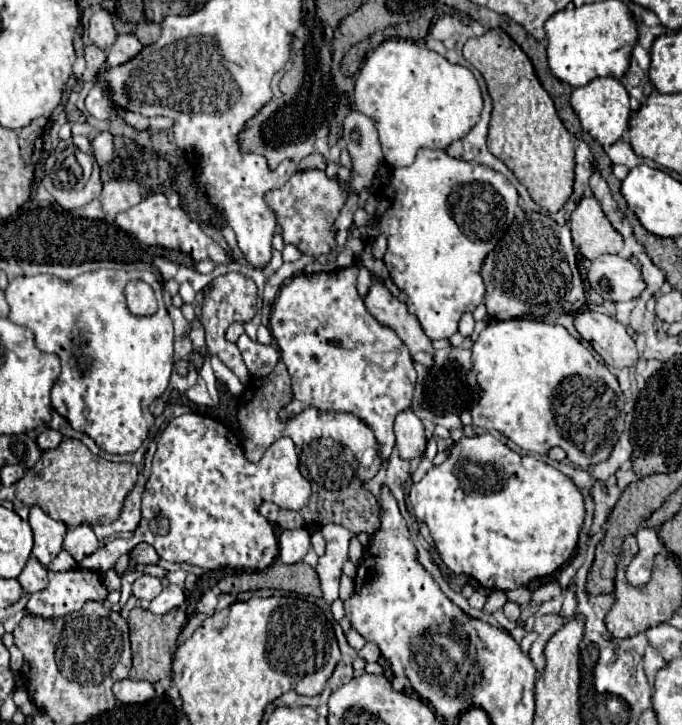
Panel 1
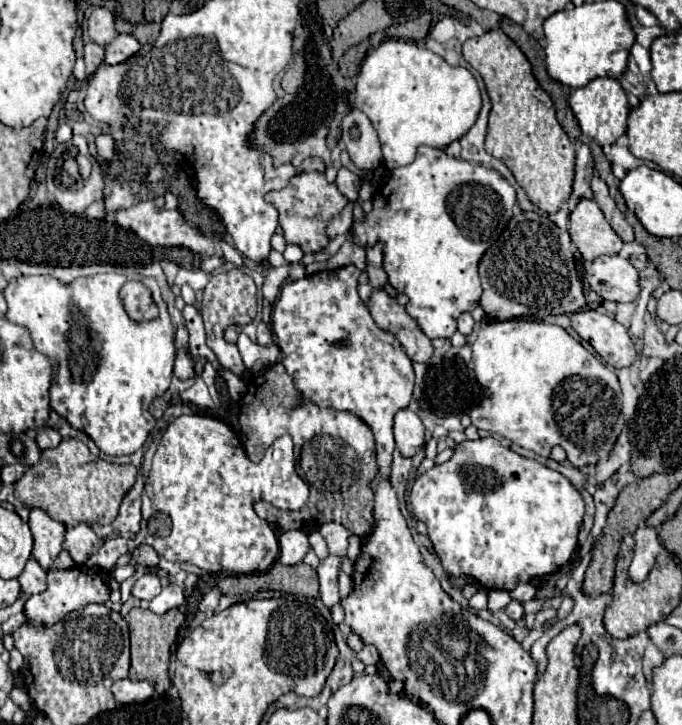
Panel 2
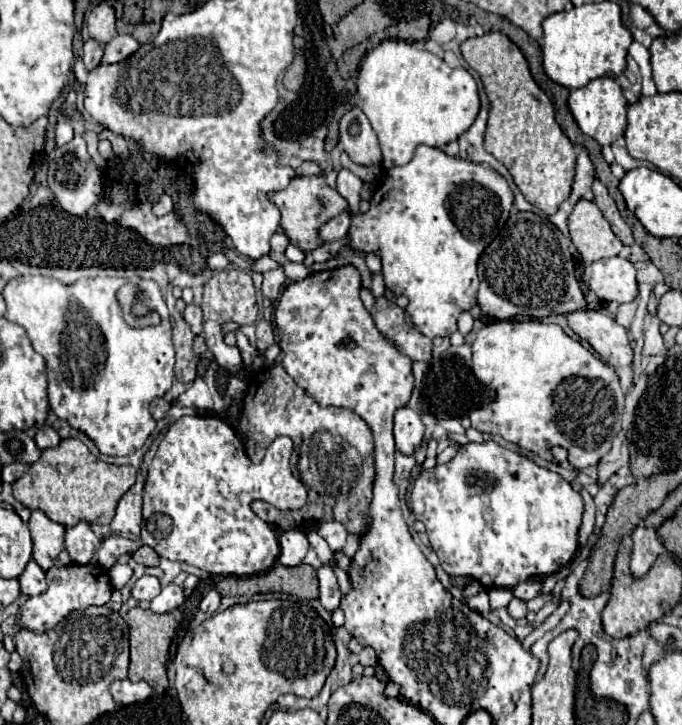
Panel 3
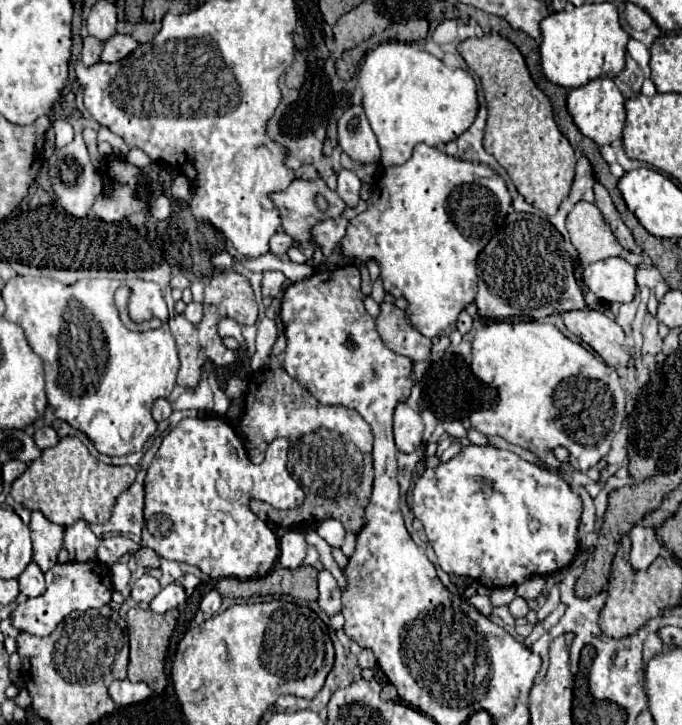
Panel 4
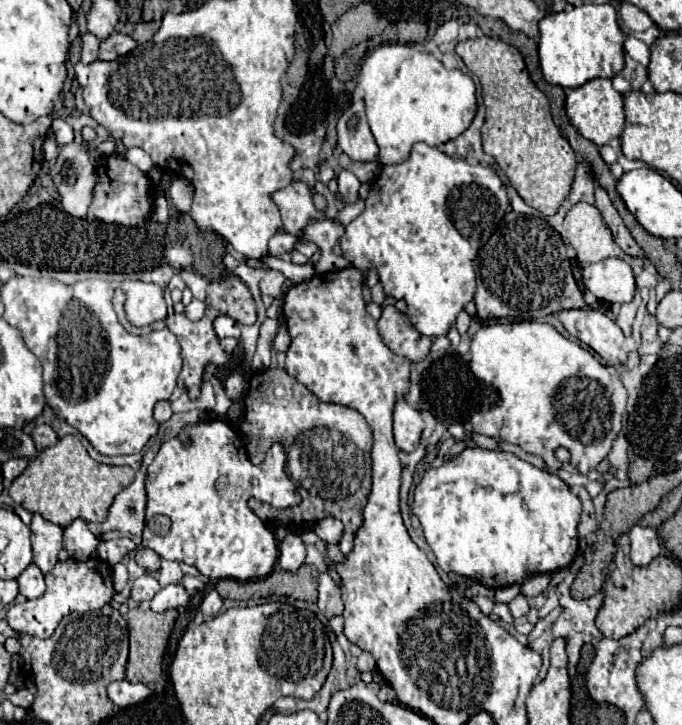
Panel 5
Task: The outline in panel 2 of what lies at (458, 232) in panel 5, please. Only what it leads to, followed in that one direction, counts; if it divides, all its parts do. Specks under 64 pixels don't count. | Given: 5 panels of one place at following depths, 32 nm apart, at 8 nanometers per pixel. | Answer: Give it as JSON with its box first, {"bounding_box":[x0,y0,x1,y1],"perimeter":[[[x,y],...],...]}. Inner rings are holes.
{"bounding_box":[352,146,516,338],"perimeter":[[[420,146],[418,148],[418,154],[416,154],[416,160],[408,166],[402,166],[402,168],[396,168],[388,180],[388,184],[382,188],[382,192],[376,194],[374,198],[374,208],[370,214],[366,214],[366,218],[362,222],[354,222],[352,226],[352,234],[356,238],[358,244],[362,244],[364,248],[370,248],[374,246],[378,240],[384,240],[386,248],[384,248],[384,268],[388,272],[388,282],[402,294],[406,294],[410,300],[406,304],[406,312],[418,322],[418,326],[422,328],[422,332],[428,336],[428,338],[450,338],[454,332],[456,332],[456,320],[462,312],[472,312],[478,304],[480,304],[480,276],[478,276],[478,264],[484,256],[484,252],[496,242],[496,236],[500,236],[500,232],[504,232],[504,228],[508,226],[508,220],[512,218],[512,212],[514,212],[514,206],[516,206],[516,190],[514,186],[510,186],[510,182],[496,170],[492,168],[484,168],[480,164],[472,164],[472,162],[466,162],[466,160],[460,160],[460,158],[452,158],[448,156],[444,150],[438,150],[438,148],[428,148],[428,146]]]}

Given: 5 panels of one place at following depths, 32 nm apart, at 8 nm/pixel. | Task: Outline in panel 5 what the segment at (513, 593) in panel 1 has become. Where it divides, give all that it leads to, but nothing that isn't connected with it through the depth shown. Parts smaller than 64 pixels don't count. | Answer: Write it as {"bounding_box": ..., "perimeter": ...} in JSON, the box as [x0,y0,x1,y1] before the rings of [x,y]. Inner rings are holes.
{"bounding_box":[520,574,550,596],"perimeter":[[[536,574],[532,578],[528,578],[522,586],[520,586],[520,594],[524,596],[538,596],[542,594],[550,584],[550,576],[548,574]]]}

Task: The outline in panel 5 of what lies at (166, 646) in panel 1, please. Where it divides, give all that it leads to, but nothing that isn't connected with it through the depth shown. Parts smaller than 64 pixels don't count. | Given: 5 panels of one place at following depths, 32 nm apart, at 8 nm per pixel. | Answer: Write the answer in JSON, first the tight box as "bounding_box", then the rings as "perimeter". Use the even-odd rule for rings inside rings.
{"bounding_box":[126,608,178,692],"perimeter":[[[132,608],[126,614],[128,632],[130,632],[130,658],[128,658],[128,666],[126,666],[126,678],[130,682],[142,682],[154,692],[164,690],[166,680],[162,674],[162,660],[164,660],[164,652],[166,652],[168,638],[174,628],[176,616],[178,616],[176,610],[156,614],[152,610],[142,610],[142,608]]]}

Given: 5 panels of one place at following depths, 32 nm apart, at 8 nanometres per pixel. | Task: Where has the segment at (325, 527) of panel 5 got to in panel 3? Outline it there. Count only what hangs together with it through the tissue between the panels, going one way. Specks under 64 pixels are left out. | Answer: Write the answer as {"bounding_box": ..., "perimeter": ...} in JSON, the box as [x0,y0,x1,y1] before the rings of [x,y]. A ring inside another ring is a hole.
{"bounding_box":[318,522,348,554],"perimeter":[[[324,522],[324,524],[320,524],[318,534],[328,542],[332,554],[344,550],[344,544],[346,544],[346,536],[348,536],[348,532],[346,532],[346,528],[344,528],[340,522]]]}

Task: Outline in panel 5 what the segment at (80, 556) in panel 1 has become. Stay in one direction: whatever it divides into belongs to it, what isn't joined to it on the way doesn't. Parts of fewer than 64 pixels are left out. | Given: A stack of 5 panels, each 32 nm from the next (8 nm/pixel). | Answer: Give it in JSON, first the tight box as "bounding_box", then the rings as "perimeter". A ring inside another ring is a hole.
{"bounding_box":[64,520,98,560],"perimeter":[[[74,520],[64,528],[64,548],[68,550],[72,560],[88,560],[96,554],[98,538],[88,530],[84,520]]]}

